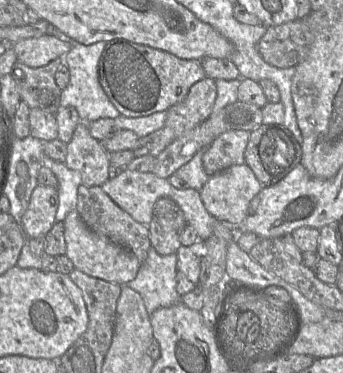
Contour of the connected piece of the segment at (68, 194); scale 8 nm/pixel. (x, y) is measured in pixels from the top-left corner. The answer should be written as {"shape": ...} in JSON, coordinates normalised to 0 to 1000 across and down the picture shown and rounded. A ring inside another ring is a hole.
{"shape":[[[125,408],[122,442],[146,453],[169,483],[169,558],[160,587],[184,595],[198,571],[222,558],[224,509],[239,493],[236,469],[227,458],[210,456],[178,437],[134,418]]]}

